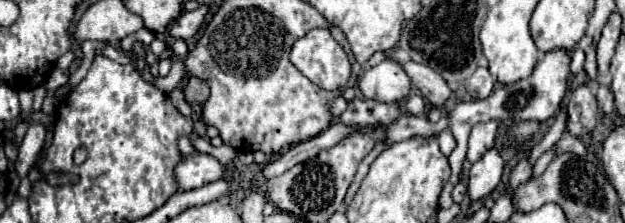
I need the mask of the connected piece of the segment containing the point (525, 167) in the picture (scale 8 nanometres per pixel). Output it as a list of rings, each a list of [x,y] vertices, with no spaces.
[[[524,151],[520,161],[518,161],[518,173],[510,175],[510,185],[508,185],[508,197],[512,195],[514,187],[518,187],[518,183],[524,183],[526,179],[532,177],[532,165],[530,165],[530,151]]]

